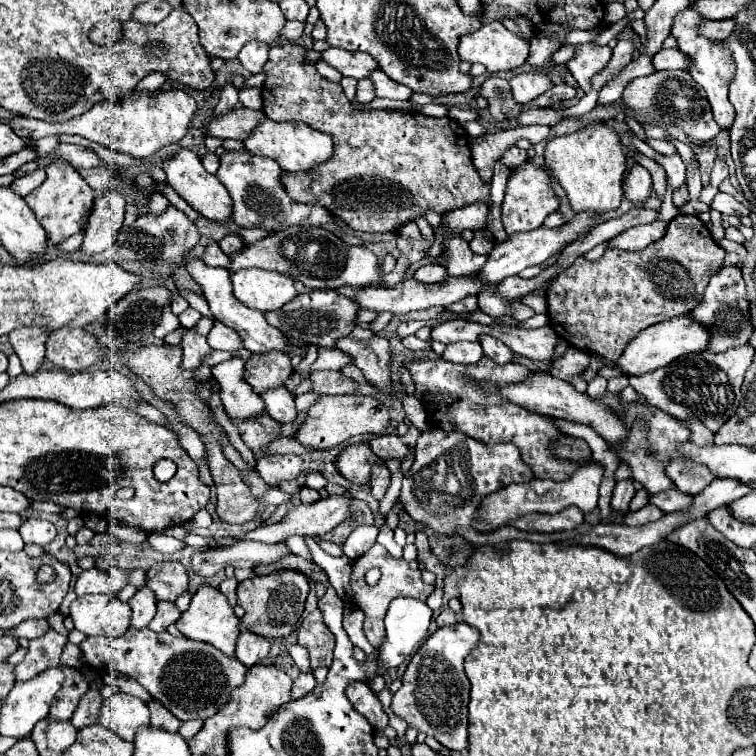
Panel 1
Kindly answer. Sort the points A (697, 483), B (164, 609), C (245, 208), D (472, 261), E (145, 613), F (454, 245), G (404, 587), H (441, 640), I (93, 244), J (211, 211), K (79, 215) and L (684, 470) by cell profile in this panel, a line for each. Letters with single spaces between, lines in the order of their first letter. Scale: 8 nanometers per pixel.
A L
B
C
D F
E
G
H
I
J
K

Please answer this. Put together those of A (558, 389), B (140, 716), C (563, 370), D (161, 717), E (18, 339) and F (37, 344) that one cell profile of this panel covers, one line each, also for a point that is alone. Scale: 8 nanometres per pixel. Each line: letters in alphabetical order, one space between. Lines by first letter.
A
B
C
D
E F

